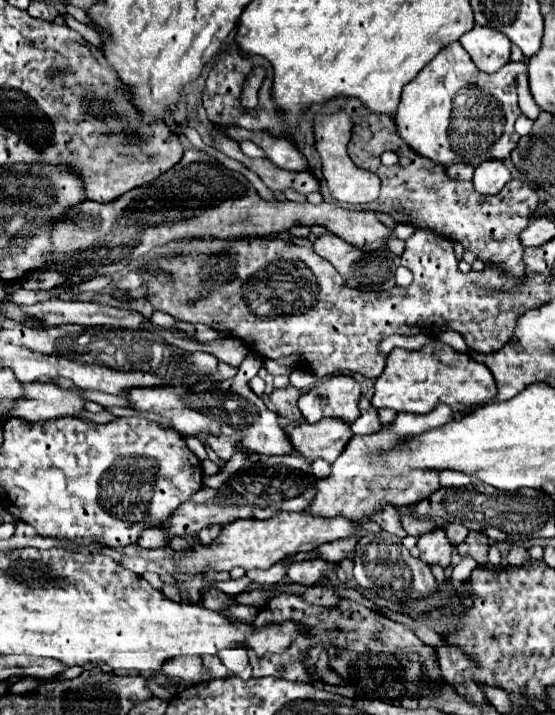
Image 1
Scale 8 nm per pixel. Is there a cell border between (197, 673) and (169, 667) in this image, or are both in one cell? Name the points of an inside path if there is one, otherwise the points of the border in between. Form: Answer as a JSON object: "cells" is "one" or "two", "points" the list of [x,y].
{"cells":"one","points":[[188,673]]}

